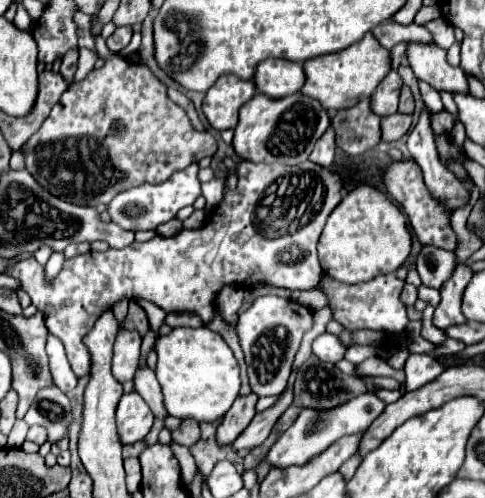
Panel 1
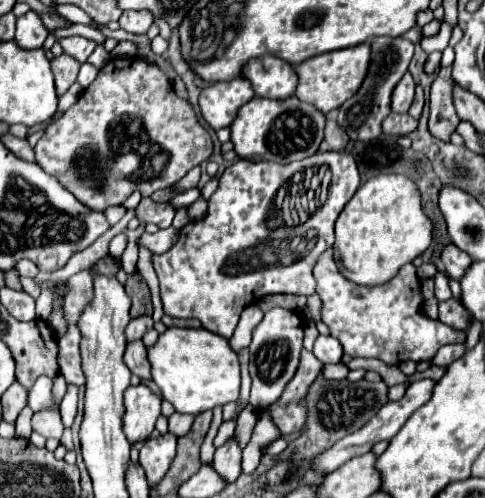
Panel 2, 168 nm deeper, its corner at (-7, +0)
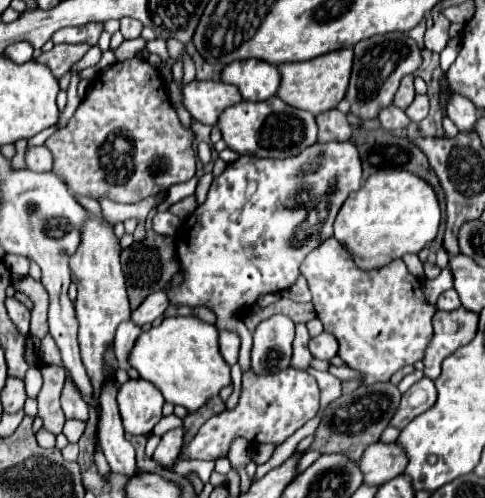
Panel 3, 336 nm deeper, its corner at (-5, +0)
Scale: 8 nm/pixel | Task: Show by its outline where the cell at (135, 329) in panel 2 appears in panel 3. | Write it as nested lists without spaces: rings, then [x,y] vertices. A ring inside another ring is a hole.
[[[154,292],[150,294],[134,312],[132,312],[132,320],[138,324],[138,326],[144,326],[144,324],[150,324],[154,322],[158,316],[164,314],[164,310],[168,308],[168,296],[166,292]]]

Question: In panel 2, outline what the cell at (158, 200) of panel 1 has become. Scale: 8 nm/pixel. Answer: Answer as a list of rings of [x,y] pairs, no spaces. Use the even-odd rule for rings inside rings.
[[[142,198],[140,204],[134,208],[136,218],[146,224],[156,224],[158,228],[168,228],[176,214],[176,208],[170,202],[154,202],[152,198]]]

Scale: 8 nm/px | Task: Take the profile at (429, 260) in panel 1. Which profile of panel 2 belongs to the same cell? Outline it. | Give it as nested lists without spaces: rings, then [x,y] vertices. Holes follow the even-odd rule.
[[[438,270],[434,274],[434,288],[436,288],[436,298],[438,300],[448,300],[452,298],[452,292],[450,292],[450,278],[444,270]]]

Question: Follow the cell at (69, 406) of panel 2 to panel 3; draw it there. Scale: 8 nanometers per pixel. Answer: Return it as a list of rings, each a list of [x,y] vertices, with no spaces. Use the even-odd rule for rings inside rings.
[[[66,420],[64,424],[64,436],[68,438],[68,442],[78,442],[80,436],[84,434],[86,424],[82,424],[80,420]]]

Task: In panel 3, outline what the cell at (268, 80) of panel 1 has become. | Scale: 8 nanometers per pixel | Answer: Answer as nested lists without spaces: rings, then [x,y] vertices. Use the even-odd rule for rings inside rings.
[[[236,60],[234,64],[226,64],[222,68],[222,82],[234,84],[244,100],[258,102],[276,96],[280,86],[280,74],[274,64],[264,60]]]

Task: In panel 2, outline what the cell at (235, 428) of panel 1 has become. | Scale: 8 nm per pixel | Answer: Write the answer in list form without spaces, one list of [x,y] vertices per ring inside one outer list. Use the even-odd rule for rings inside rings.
[[[230,436],[226,444],[216,448],[212,468],[220,476],[224,476],[226,482],[234,482],[240,476],[240,458],[242,458],[240,444],[238,444],[238,440],[234,436]]]

